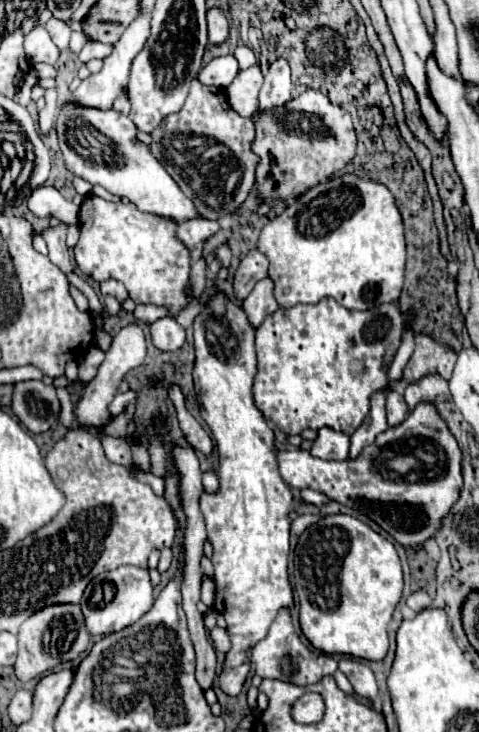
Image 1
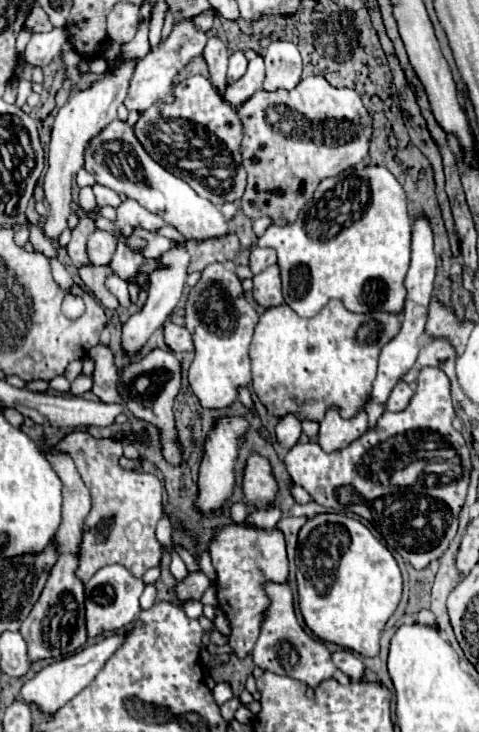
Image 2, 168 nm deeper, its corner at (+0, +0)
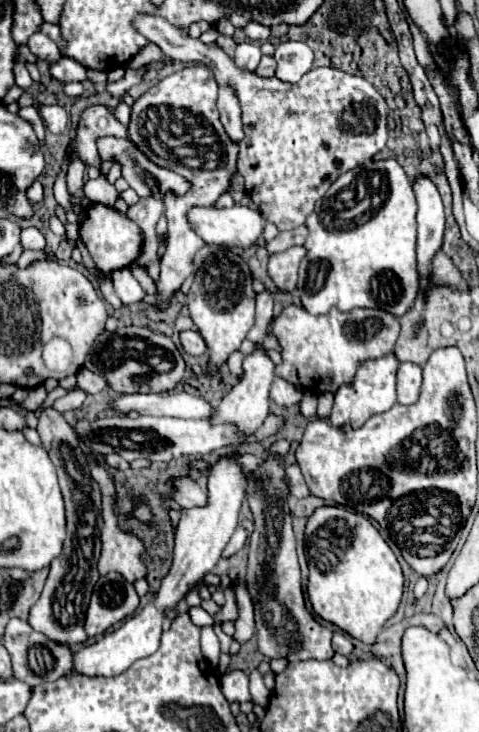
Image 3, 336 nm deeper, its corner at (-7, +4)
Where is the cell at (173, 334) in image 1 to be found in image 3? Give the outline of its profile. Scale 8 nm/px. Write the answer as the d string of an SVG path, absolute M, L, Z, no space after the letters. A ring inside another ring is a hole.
M181 332L181 346L191 356L201 356L207 350L205 340L199 332Z

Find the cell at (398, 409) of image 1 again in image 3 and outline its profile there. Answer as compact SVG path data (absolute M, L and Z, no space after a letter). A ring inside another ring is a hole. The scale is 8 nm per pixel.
M403 362L397 370L397 402L399 404L415 404L419 398L421 386L421 366Z

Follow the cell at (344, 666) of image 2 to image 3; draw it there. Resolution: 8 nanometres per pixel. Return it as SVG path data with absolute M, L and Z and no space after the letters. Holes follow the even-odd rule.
M333 632L333 650L337 654L349 656L351 650L353 650L353 644L351 644L351 640L343 632Z

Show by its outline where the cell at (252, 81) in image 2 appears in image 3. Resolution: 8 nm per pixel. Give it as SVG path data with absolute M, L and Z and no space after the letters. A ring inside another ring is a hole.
M263 56L261 58L261 64L257 68L257 74L259 76L273 76L275 74L275 68L277 68L277 62L273 56Z

